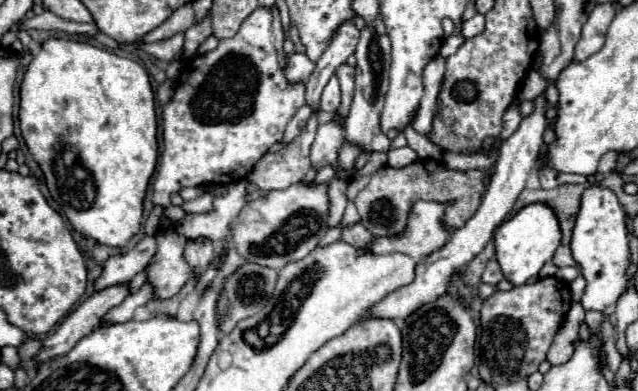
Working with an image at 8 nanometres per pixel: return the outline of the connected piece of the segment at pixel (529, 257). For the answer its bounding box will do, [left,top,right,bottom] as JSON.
[495,204,561,286]

